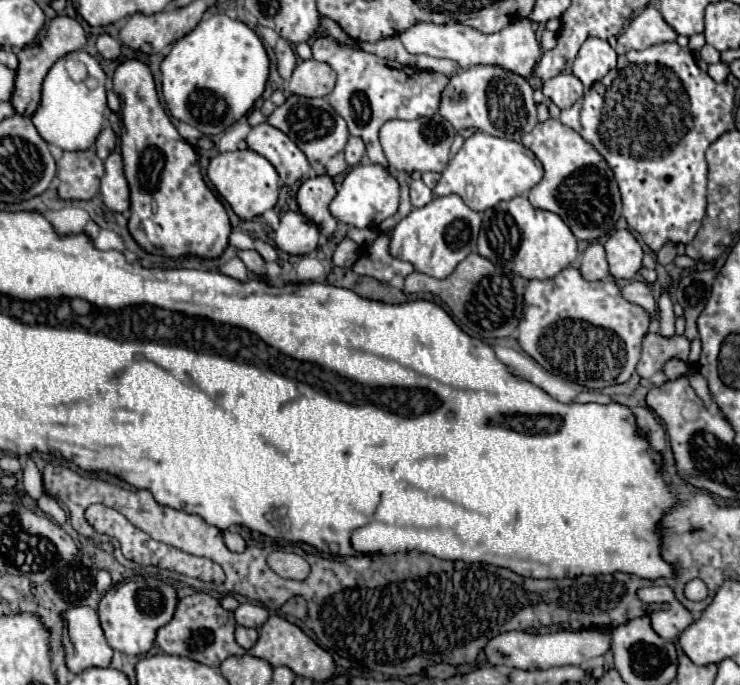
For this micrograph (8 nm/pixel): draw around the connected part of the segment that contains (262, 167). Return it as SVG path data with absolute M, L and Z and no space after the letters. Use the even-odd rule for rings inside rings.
M250 149L216 155L208 165L208 179L240 219L254 219L264 211L274 209L278 201L280 181L274 165Z

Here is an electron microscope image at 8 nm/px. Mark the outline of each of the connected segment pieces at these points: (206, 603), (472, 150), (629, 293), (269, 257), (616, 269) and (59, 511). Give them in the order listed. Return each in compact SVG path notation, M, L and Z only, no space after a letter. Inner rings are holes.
M194 593L178 601L174 619L158 629L156 643L164 653L188 657L200 661L208 667L220 667L220 663L232 655L244 655L246 651L234 641L236 621L232 611L226 611L214 597L208 593Z
M476 131L464 141L462 149L450 159L448 167L442 171L442 177L434 187L434 195L444 197L456 193L472 211L484 211L492 205L498 205L500 201L510 201L512 197L526 195L534 185L538 185L542 173L542 163L522 143L498 139L488 133Z
M630 281L622 287L622 297L626 301L632 301L634 305L640 305L650 317L656 317L656 301L652 297L652 291L646 283Z
M254 241L254 245L256 245L256 251L266 259L266 261L274 261L274 263L278 263L278 253L276 253L276 249L274 247L270 247L268 243L264 243L264 241Z
M618 229L606 241L606 259L610 265L610 275L618 281L632 279L642 267L642 257L644 251L640 243L626 229Z
M44 493L44 515L46 517L50 517L52 521L56 521L58 525L64 525L66 523L66 513L64 513L64 509L60 507L60 503L56 501L56 497L52 497L52 495L48 495L48 493Z

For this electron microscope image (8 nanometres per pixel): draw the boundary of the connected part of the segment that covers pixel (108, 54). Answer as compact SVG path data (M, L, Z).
M102 35L98 41L96 41L96 49L98 53L106 59L106 61L116 61L120 59L120 41L110 37L110 35Z

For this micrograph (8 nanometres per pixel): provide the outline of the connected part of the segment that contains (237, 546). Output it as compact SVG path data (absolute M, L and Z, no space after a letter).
M224 531L224 543L226 543L226 547L230 551L236 551L236 553L244 551L244 547L246 547L244 539L238 533L234 533L234 531Z

